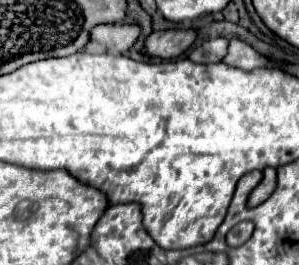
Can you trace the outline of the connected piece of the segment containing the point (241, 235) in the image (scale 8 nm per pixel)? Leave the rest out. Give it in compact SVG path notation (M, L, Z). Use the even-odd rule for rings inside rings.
M243 222L237 224L229 234L227 234L227 244L229 246L243 246L253 234L253 222Z

